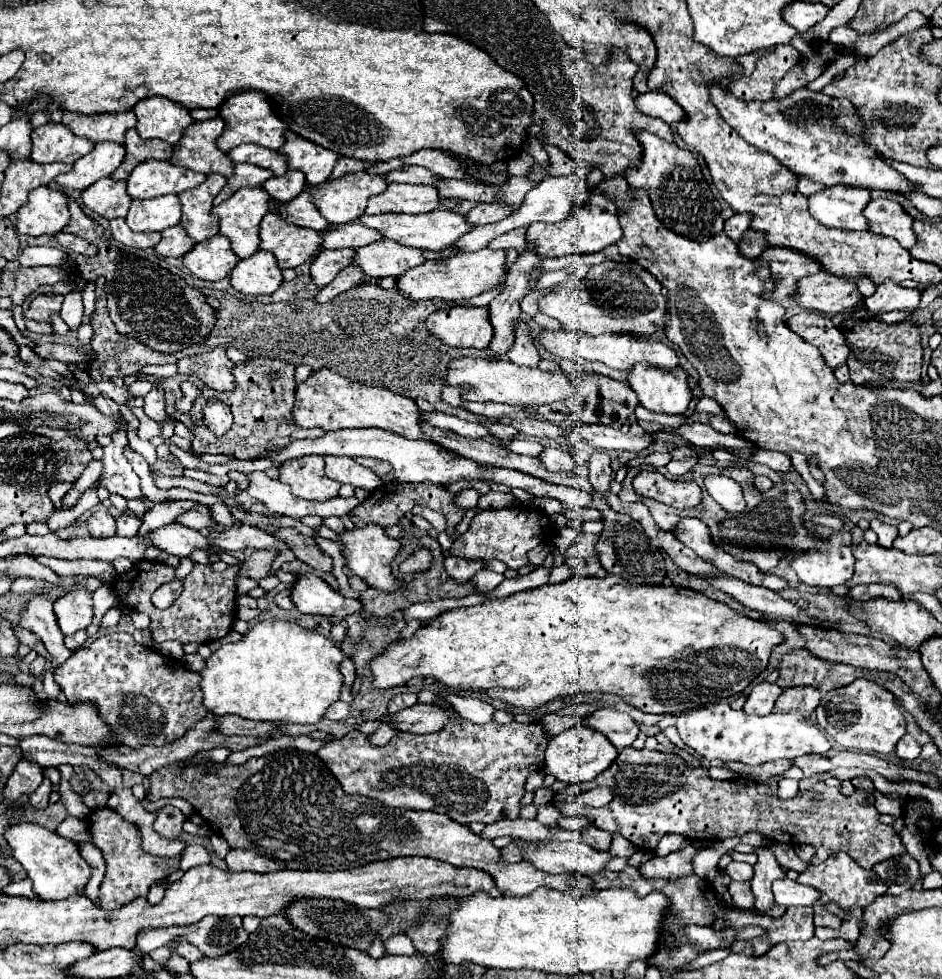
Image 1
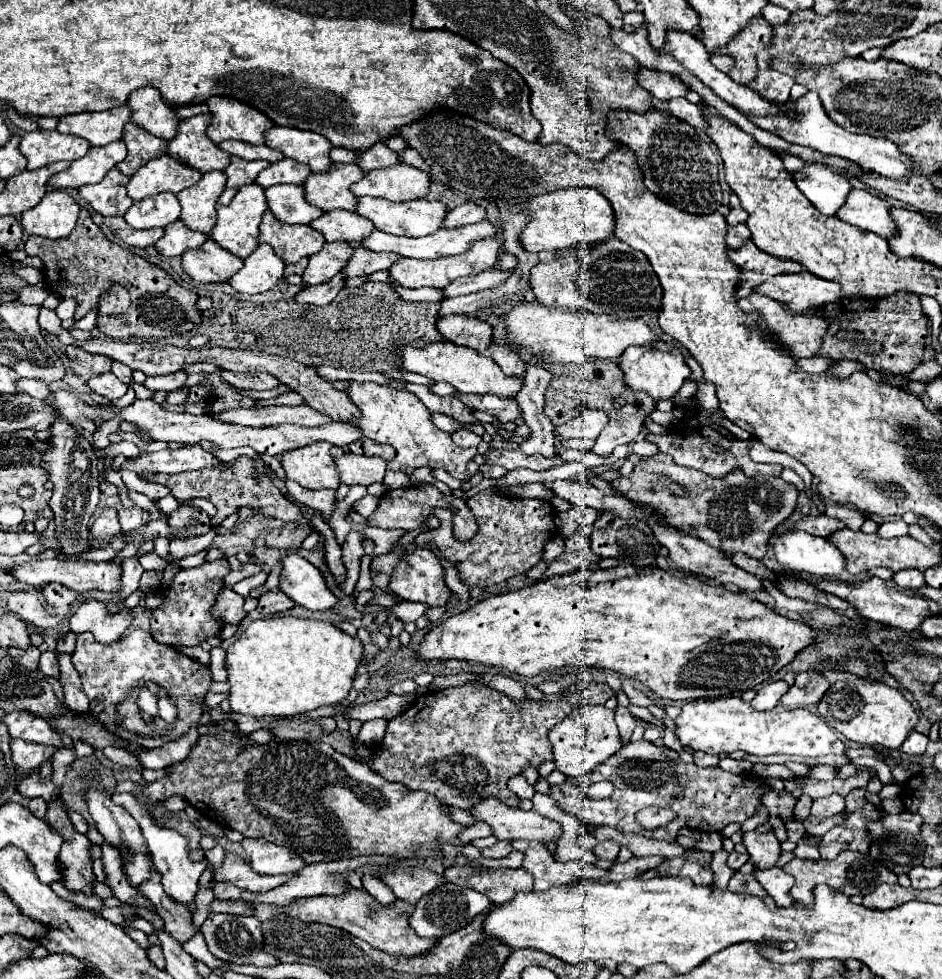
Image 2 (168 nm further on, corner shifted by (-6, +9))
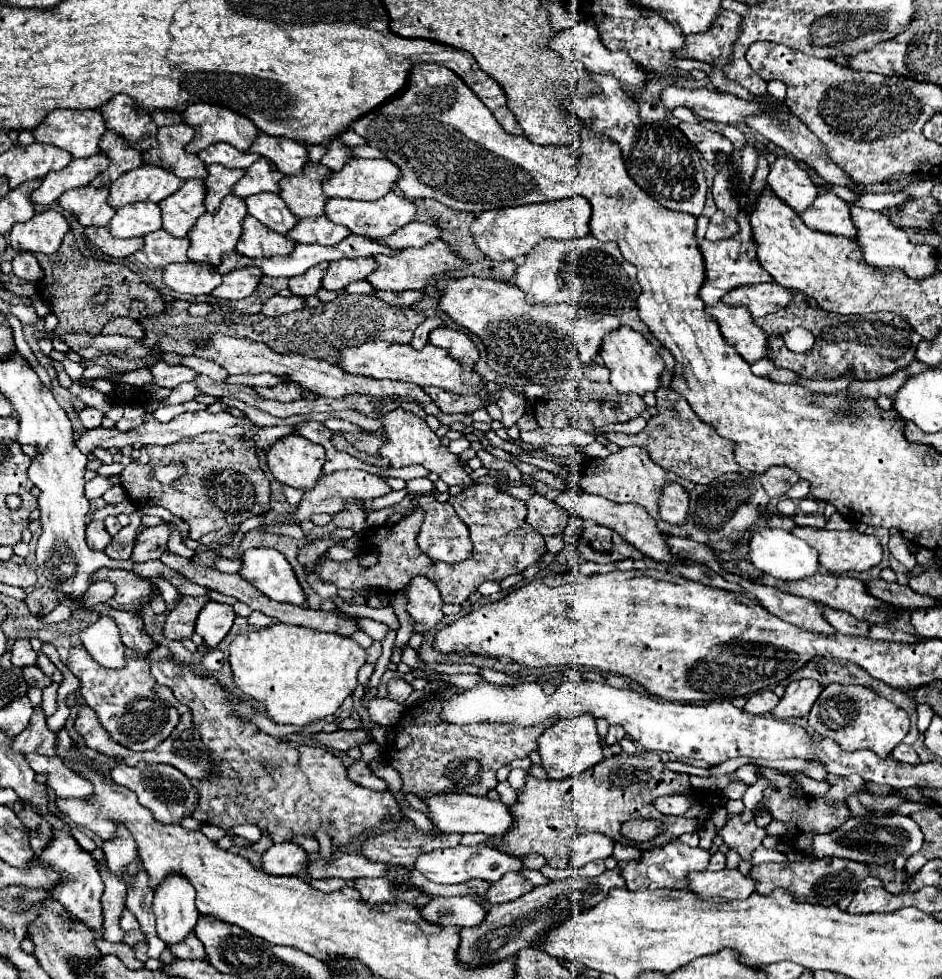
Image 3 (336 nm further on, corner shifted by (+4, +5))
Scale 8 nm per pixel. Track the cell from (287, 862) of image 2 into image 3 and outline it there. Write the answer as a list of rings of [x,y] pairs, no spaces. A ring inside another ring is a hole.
[[[293,843],[271,845],[261,857],[261,871],[269,875],[297,875],[305,867],[307,853]]]

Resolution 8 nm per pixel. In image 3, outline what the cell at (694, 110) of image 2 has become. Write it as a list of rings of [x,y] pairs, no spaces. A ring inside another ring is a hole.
[[[681,121],[679,129],[701,151],[703,159],[709,161],[711,165],[717,163],[717,155],[719,153],[727,153],[727,155],[733,153],[733,145],[731,145],[731,141],[723,133],[711,131],[707,127],[703,127],[701,123],[685,123],[685,121]]]

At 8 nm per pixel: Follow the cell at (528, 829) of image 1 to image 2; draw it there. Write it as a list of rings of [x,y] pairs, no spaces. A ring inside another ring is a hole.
[[[481,821],[471,825],[471,827],[465,827],[463,831],[459,831],[459,841],[461,843],[471,843],[473,839],[479,839],[479,837],[487,837],[491,835],[491,827],[489,825],[483,825]]]

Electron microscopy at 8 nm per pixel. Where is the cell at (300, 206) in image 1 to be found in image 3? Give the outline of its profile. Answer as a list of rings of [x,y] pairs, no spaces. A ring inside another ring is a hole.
[[[259,193],[247,197],[245,201],[249,207],[249,215],[253,215],[265,227],[275,229],[281,235],[287,235],[293,229],[293,225],[299,221],[277,193]]]

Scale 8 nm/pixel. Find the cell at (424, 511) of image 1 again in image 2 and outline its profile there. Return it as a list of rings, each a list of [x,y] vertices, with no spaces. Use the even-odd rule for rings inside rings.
[[[485,489],[467,499],[469,509],[473,511],[479,531],[477,535],[467,541],[459,543],[453,539],[452,518],[454,513],[450,509],[436,508],[435,516],[440,516],[440,527],[436,530],[419,533],[413,539],[415,547],[431,549],[437,547],[441,557],[447,559],[457,571],[459,579],[471,587],[487,587],[495,583],[503,583],[513,575],[527,573],[541,561],[545,543],[558,534],[555,523],[555,509],[549,501],[541,499],[521,499],[513,495],[499,495],[493,489]]]

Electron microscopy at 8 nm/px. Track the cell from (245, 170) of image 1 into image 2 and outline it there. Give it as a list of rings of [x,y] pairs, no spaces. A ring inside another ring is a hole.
[[[231,157],[231,165],[225,169],[227,185],[225,185],[223,195],[219,197],[219,203],[229,205],[231,199],[235,197],[235,193],[239,191],[239,187],[241,187],[241,185],[247,185],[247,183],[253,183],[255,177],[257,177],[267,165],[269,165],[267,161],[243,161],[243,159],[239,159],[239,157]]]

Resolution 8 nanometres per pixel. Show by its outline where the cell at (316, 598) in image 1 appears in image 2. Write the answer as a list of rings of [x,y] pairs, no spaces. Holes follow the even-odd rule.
[[[297,553],[281,559],[279,589],[297,605],[311,611],[327,611],[337,603],[337,597],[327,589],[319,569]]]

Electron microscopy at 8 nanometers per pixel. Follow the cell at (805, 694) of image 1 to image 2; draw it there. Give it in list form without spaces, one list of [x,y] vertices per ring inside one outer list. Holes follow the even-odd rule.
[[[807,671],[799,673],[795,679],[795,685],[781,697],[779,704],[785,709],[805,708],[809,711],[819,714],[817,706],[825,691],[831,687],[827,677],[819,671]]]

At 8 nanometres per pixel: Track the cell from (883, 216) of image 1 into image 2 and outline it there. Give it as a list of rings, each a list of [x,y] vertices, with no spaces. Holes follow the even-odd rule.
[[[851,189],[845,205],[835,213],[835,217],[863,231],[871,231],[887,239],[891,233],[895,233],[895,225],[891,225],[889,209],[891,203],[885,197],[879,197],[871,191]]]

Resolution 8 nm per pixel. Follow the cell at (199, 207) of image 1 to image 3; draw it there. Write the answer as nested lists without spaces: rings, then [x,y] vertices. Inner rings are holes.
[[[189,179],[177,193],[159,203],[163,229],[173,237],[187,237],[195,221],[205,213],[205,183]]]

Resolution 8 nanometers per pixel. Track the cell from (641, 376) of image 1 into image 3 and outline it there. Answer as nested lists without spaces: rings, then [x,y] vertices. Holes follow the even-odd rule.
[[[621,325],[615,333],[603,339],[601,359],[605,361],[605,367],[611,371],[611,385],[619,393],[645,395],[647,391],[655,393],[661,387],[661,375],[665,371],[665,363],[659,351],[639,331],[633,331],[627,325]]]

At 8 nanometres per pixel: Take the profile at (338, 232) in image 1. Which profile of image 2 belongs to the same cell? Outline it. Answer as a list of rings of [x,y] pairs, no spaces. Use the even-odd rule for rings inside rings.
[[[327,211],[315,221],[309,223],[315,231],[323,233],[327,243],[333,241],[359,241],[359,237],[367,237],[373,231],[371,221],[359,217],[351,211]]]

